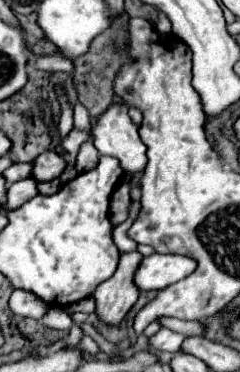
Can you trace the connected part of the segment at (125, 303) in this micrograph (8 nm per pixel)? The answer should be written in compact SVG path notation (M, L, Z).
M138 250L120 254L120 264L112 278L104 280L96 292L96 314L106 324L120 324L120 320L128 314L128 310L136 304L140 290L134 284L134 274L142 262L142 254Z

